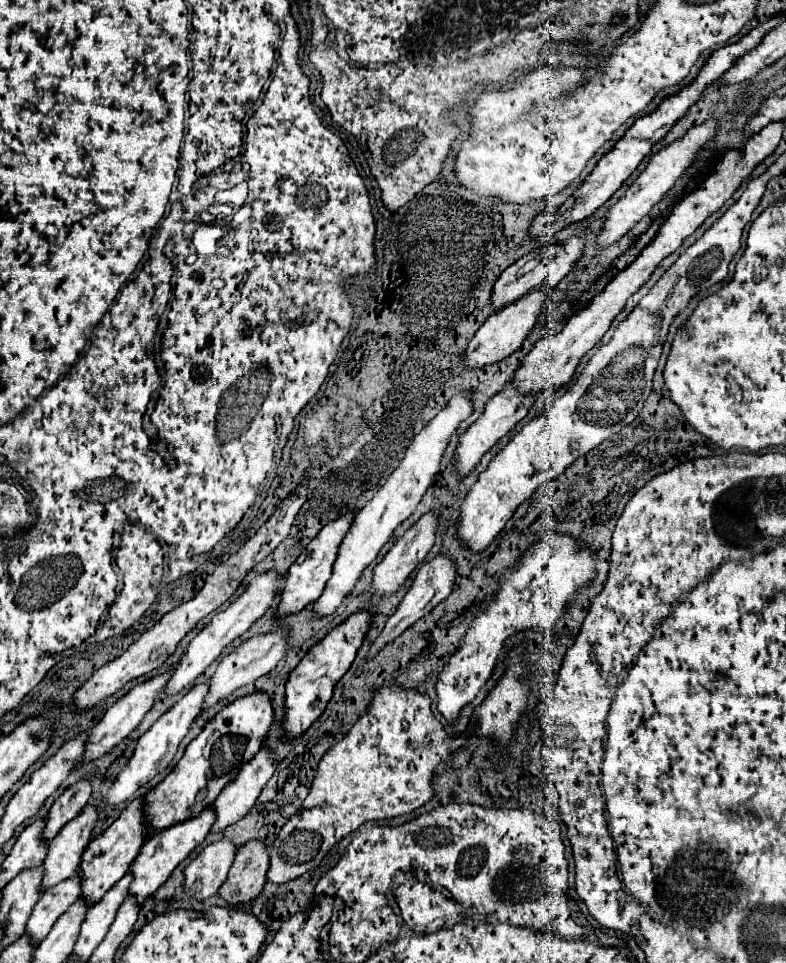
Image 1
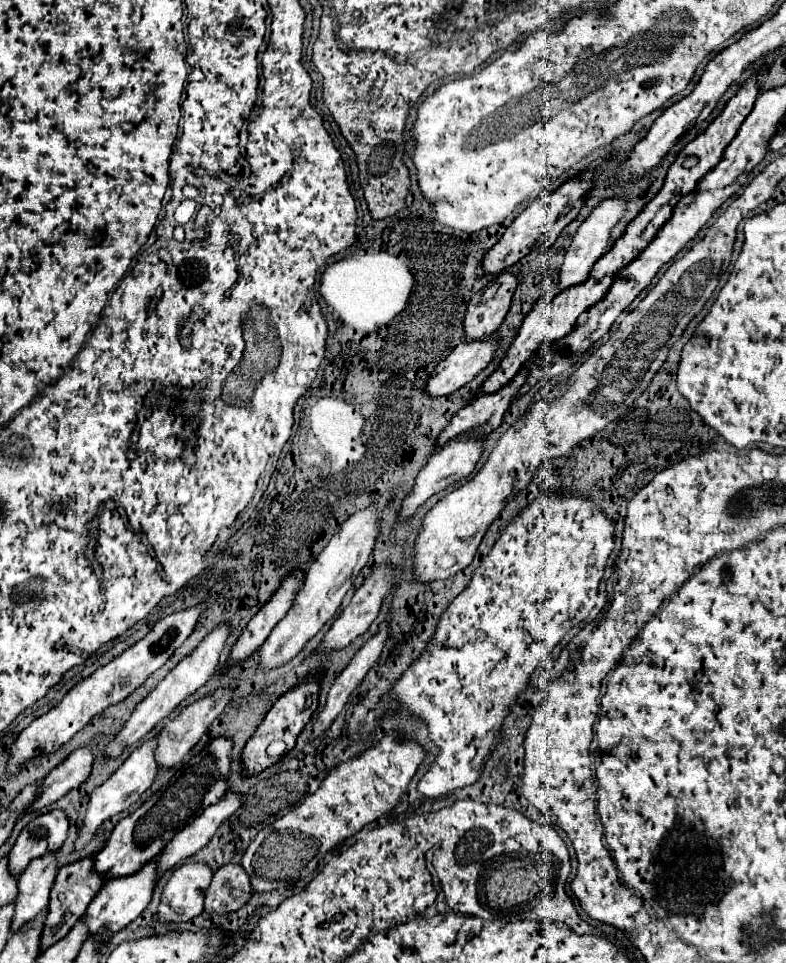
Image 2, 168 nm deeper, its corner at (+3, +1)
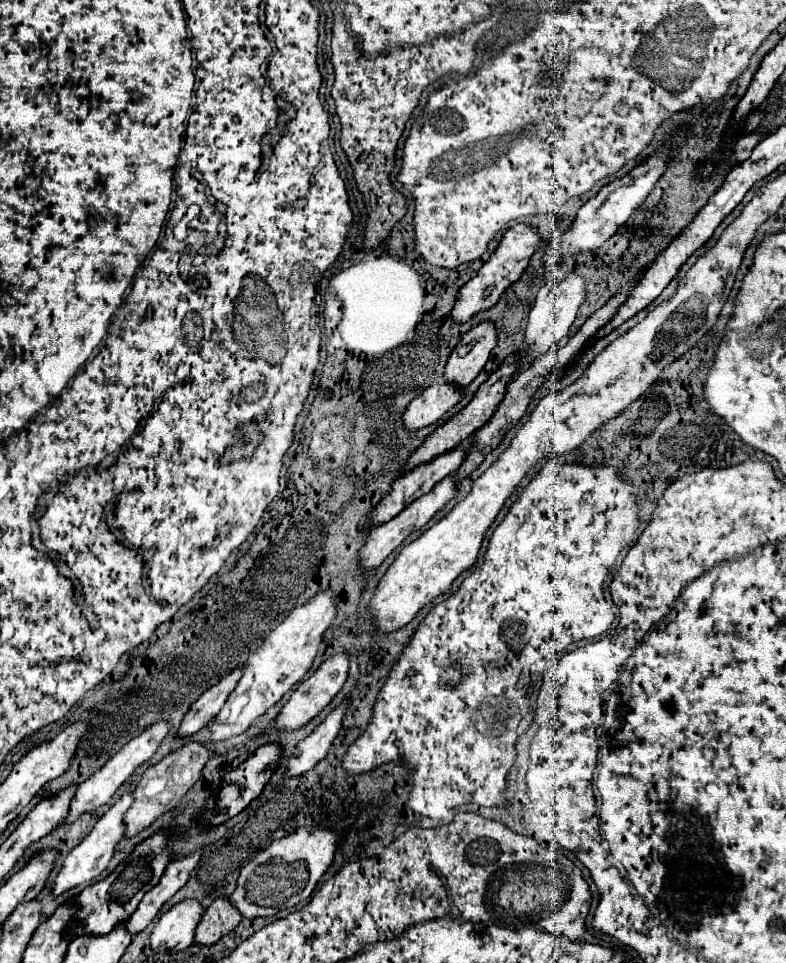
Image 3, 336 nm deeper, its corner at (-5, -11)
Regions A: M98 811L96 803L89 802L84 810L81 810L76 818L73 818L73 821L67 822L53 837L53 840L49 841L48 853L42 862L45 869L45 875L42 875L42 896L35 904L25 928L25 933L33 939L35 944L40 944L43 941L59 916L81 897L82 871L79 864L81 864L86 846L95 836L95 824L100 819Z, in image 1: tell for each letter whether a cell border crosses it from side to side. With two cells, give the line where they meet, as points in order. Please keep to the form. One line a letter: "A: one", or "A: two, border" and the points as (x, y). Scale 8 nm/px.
A: two, border (79, 869), (64, 880), (42, 891)

